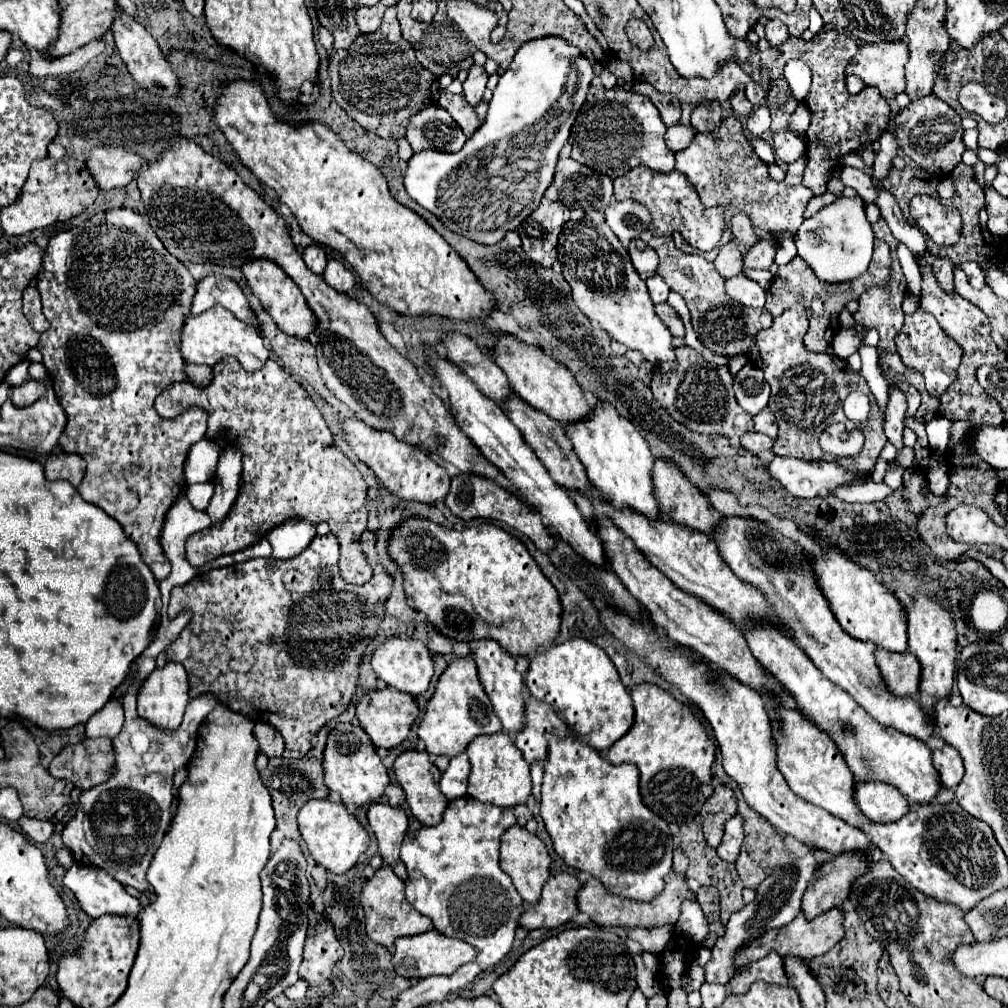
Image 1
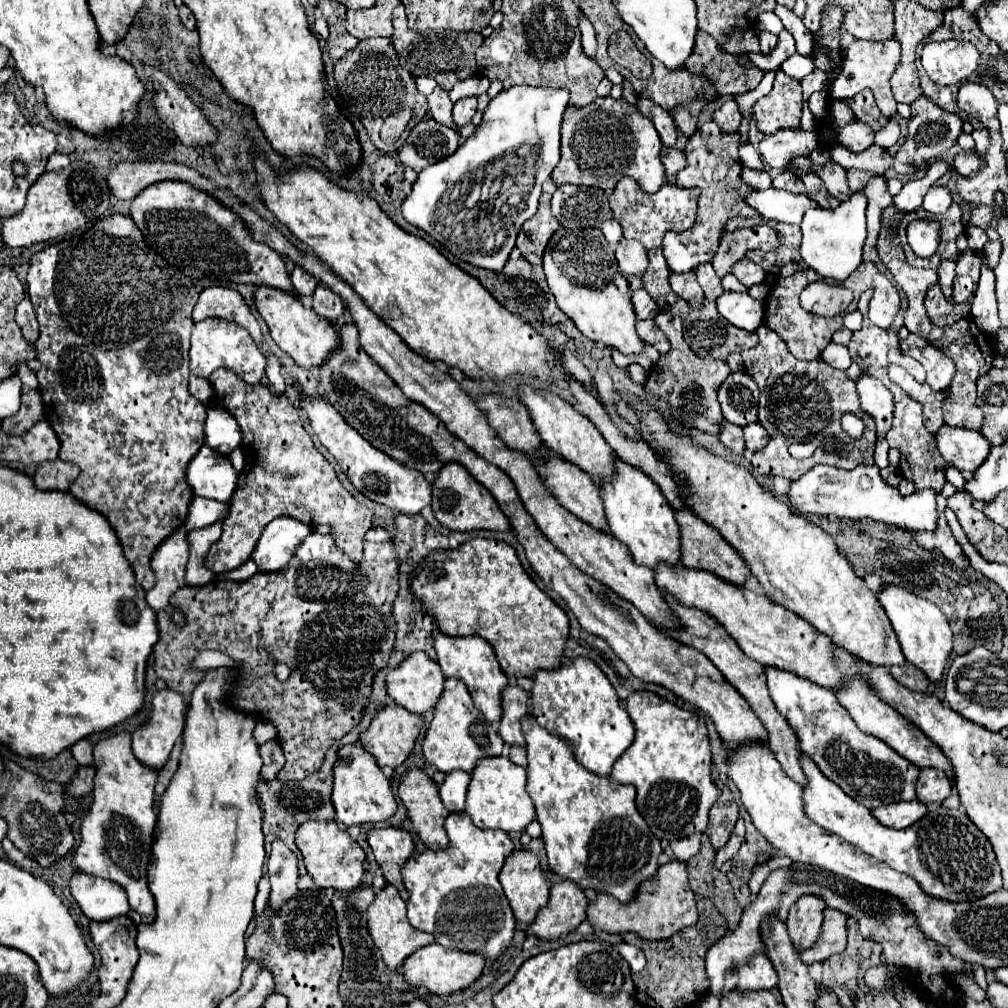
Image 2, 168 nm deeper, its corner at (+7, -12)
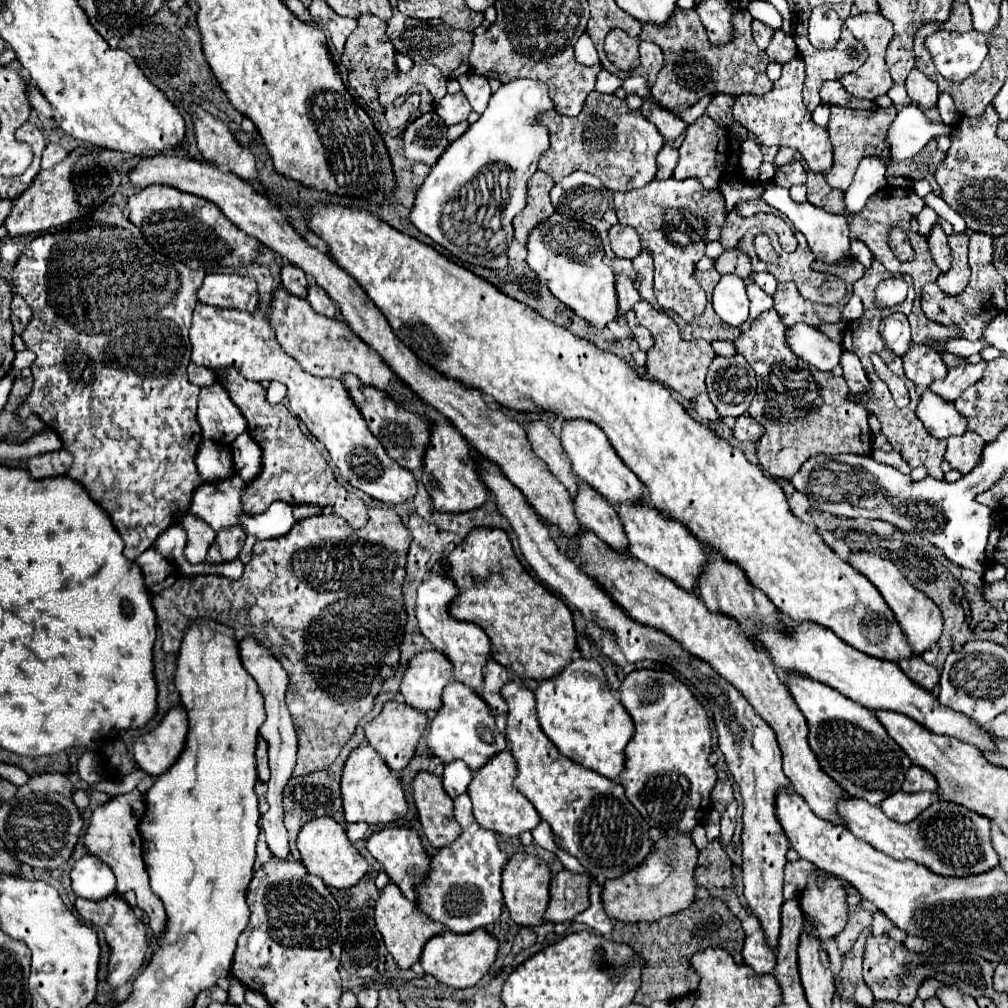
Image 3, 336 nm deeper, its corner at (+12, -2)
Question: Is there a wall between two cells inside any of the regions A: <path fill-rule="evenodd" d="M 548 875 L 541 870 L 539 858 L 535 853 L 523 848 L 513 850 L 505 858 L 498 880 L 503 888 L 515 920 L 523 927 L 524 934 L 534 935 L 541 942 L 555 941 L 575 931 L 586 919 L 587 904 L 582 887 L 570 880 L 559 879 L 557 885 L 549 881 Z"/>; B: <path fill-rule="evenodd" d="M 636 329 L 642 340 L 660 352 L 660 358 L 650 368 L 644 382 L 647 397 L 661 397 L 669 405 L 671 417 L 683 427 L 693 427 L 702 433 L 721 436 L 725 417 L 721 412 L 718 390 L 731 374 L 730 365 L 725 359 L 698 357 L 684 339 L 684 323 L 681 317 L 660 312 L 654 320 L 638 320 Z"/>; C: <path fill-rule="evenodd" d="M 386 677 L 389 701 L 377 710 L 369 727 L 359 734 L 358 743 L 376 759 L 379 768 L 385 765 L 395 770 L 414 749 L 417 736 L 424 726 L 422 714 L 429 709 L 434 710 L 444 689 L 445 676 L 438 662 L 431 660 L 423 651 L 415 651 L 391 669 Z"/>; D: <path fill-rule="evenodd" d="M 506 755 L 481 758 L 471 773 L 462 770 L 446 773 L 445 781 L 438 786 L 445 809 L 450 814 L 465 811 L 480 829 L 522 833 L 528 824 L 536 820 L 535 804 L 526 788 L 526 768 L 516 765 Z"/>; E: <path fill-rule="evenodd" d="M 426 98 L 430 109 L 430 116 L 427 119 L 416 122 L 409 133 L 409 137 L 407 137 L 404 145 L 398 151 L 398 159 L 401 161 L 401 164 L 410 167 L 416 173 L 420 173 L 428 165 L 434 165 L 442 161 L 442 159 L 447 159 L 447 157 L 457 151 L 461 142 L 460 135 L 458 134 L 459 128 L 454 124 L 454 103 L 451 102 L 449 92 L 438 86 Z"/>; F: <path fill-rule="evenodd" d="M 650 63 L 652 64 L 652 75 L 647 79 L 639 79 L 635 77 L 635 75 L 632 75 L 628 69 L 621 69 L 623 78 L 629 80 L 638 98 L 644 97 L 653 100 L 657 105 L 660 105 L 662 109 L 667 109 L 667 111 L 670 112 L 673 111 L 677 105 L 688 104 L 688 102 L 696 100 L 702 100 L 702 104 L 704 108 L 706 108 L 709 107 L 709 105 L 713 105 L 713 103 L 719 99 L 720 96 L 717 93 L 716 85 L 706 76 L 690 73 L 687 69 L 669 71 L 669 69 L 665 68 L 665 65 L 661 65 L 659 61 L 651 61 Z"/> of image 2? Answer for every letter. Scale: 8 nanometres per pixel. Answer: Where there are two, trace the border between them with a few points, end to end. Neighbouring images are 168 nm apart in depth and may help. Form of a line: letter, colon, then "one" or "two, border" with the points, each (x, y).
A: two, border (551, 883), (546, 903), (536, 913), (534, 919), (523, 927)
B: two, border (654, 320), (656, 326), (669, 341), (668, 351), (660, 354)
C: two, border (389, 701), (394, 701), (413, 713), (421, 714)
D: two, border (470, 773), (463, 806), (464, 810)
E: two, border (430, 115), (434, 120), (457, 132)
F: one

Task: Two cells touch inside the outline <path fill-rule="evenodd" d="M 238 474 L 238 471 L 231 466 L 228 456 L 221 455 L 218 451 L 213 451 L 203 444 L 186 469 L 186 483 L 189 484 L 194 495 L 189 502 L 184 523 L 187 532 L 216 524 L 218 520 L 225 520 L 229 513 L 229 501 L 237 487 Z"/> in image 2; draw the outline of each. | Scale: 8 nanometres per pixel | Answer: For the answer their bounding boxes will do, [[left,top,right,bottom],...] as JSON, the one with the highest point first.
[[186,444,238,504],[184,496,228,532]]

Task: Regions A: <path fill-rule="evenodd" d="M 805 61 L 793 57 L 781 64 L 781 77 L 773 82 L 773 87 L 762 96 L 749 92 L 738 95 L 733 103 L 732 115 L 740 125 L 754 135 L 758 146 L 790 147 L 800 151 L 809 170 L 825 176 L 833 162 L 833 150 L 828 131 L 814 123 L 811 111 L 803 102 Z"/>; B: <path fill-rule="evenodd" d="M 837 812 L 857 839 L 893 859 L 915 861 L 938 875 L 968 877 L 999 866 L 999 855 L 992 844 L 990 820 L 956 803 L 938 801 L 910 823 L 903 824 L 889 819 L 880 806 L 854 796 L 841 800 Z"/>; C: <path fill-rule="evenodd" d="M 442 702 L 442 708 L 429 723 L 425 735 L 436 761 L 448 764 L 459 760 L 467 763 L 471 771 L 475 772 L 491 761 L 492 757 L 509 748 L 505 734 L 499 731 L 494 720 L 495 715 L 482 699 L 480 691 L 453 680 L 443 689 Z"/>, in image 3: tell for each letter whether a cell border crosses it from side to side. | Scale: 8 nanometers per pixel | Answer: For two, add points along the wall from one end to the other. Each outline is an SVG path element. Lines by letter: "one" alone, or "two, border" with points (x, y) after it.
A: one
B: one
C: one

